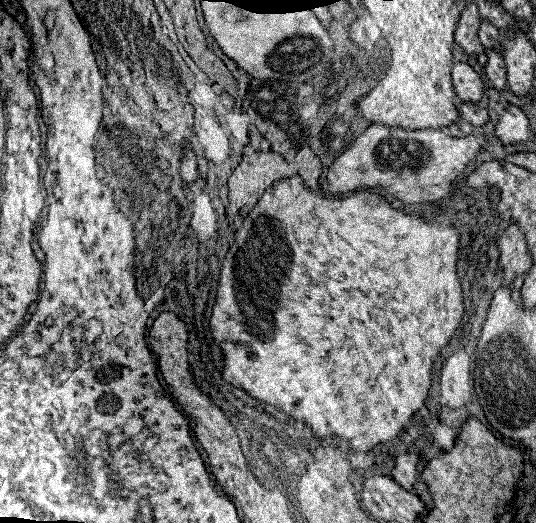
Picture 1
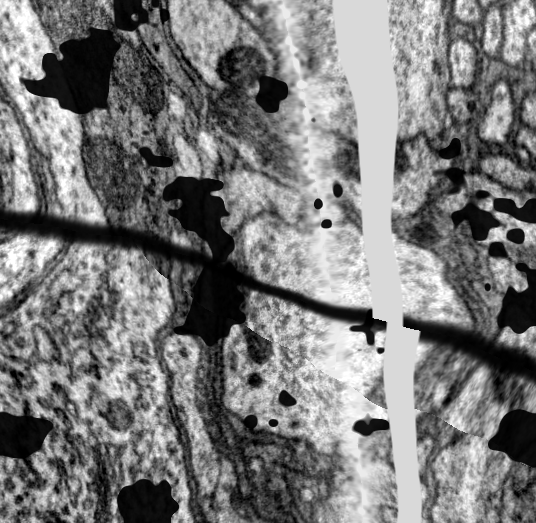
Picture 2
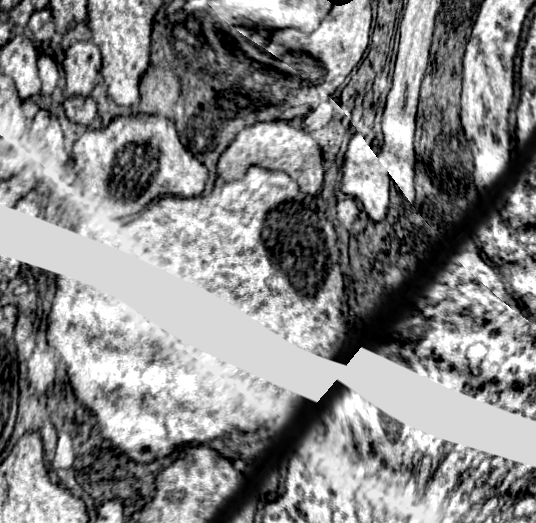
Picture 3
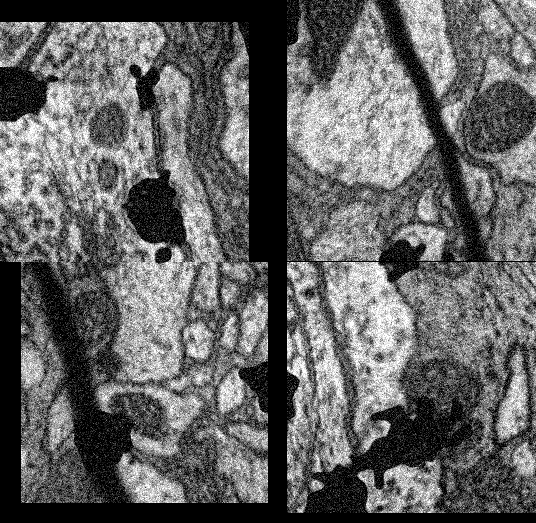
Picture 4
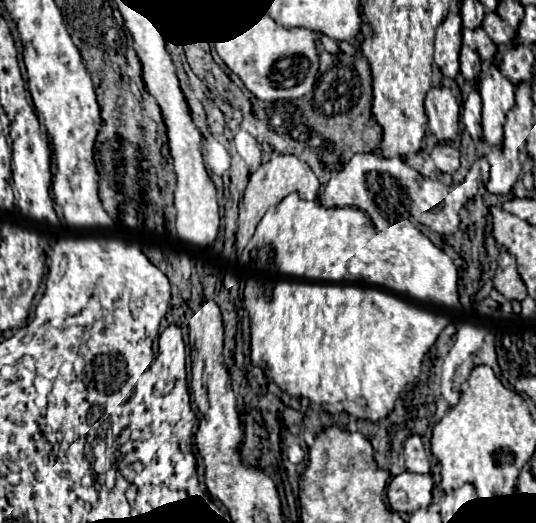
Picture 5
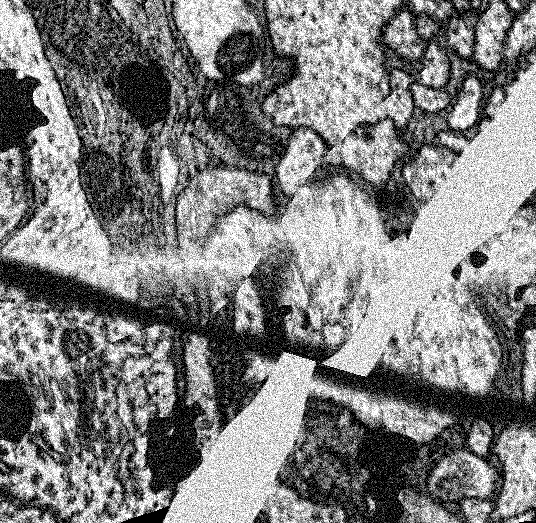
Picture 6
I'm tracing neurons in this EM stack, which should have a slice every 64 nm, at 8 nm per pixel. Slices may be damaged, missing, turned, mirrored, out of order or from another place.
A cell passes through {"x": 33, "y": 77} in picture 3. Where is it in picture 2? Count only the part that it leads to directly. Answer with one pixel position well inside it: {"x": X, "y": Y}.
{"x": 521, "y": 17}

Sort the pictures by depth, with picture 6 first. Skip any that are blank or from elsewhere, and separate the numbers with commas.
6, 2, 1, 4, 5, 3

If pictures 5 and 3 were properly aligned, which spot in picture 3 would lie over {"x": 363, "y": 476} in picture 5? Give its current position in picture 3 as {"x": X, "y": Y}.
{"x": 175, "y": 505}

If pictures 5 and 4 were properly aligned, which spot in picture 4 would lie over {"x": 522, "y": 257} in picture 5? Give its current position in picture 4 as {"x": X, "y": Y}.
{"x": 246, "y": 486}

